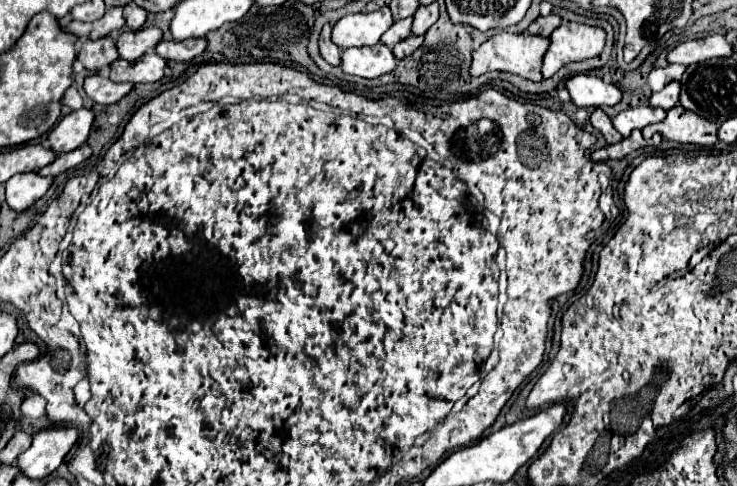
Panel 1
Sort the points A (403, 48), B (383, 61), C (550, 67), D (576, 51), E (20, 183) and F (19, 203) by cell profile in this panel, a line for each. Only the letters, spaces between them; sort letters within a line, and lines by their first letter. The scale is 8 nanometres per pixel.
A
B
C D
E F

